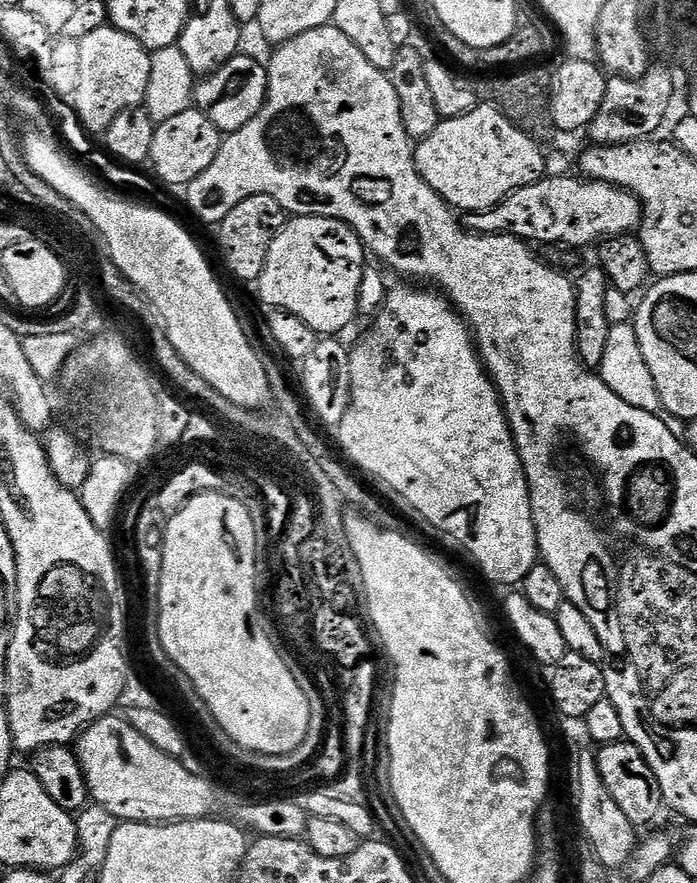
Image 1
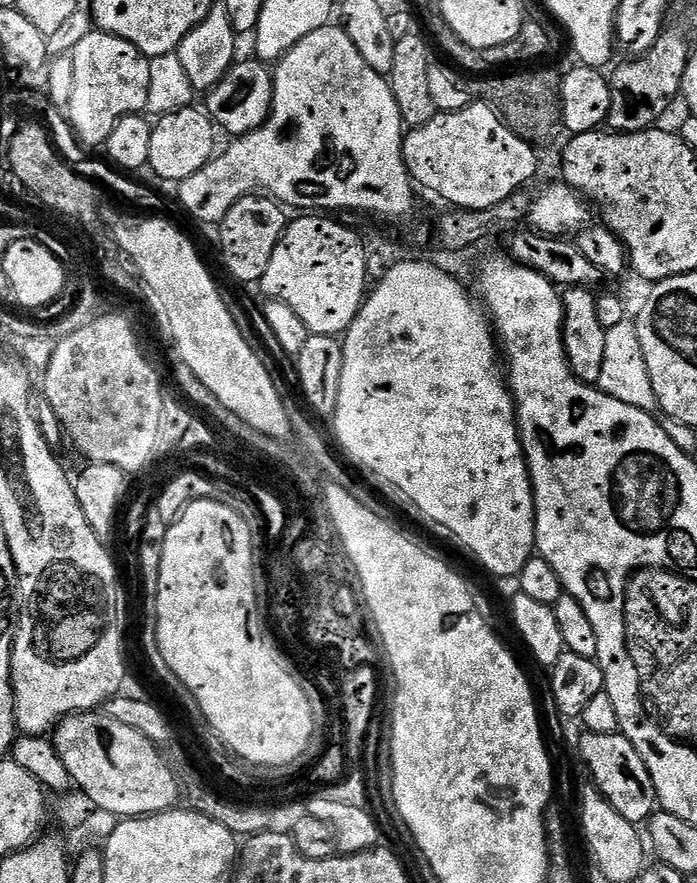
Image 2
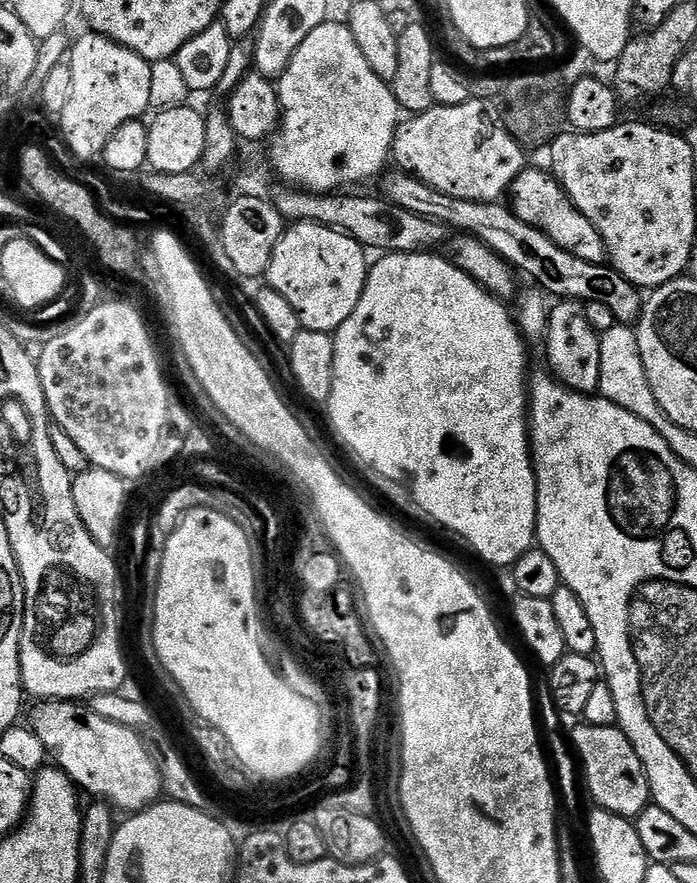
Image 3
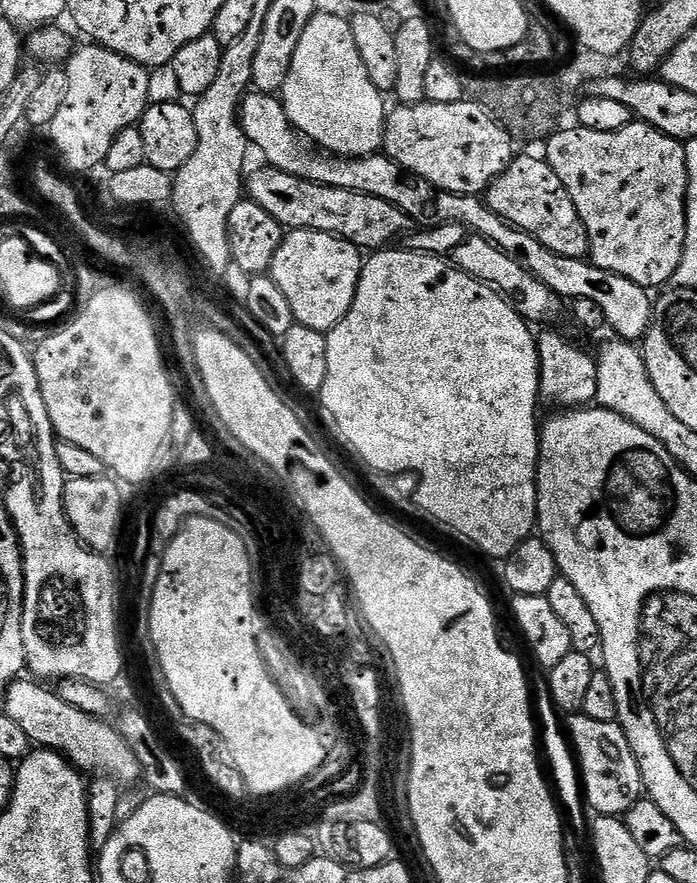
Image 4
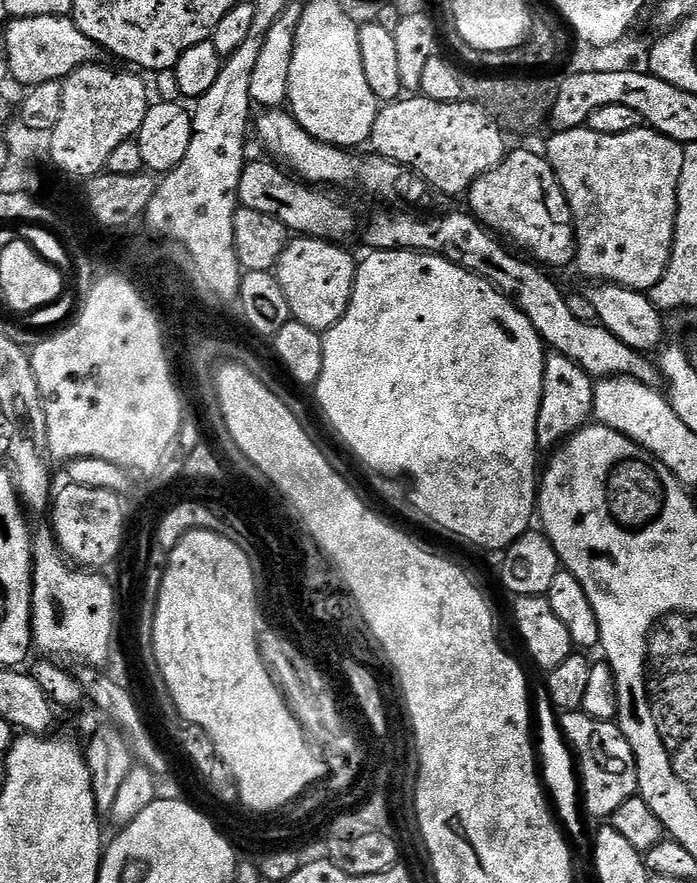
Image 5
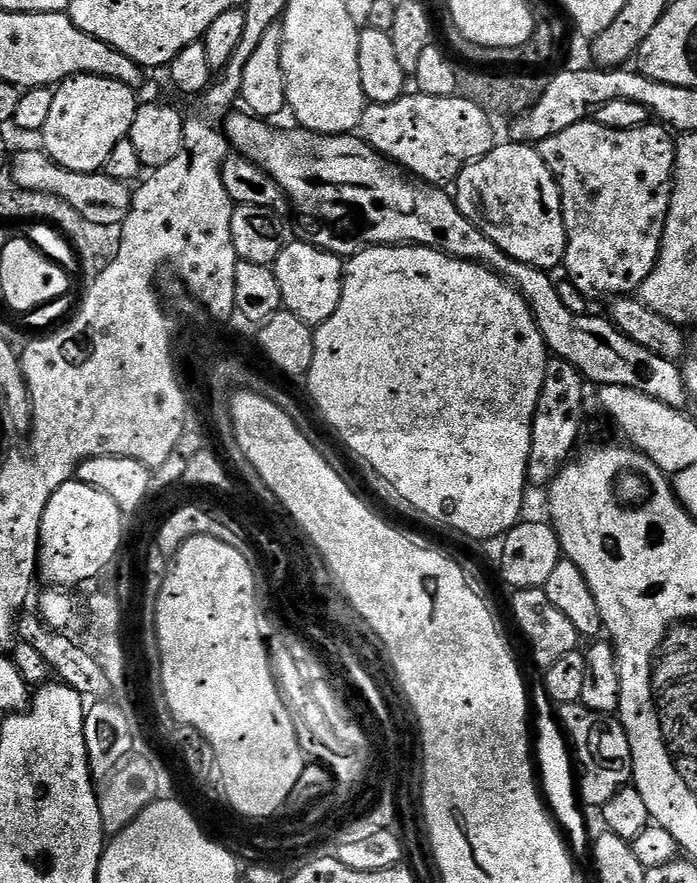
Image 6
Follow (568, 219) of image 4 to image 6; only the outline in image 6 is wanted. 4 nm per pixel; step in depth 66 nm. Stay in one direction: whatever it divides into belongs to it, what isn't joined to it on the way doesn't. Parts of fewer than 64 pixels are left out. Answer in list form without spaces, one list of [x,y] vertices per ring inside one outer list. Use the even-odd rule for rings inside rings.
[[[497,143],[487,156],[460,173],[454,184],[456,205],[510,258],[541,270],[559,269],[564,262],[568,235],[556,177],[533,145],[511,143]]]

